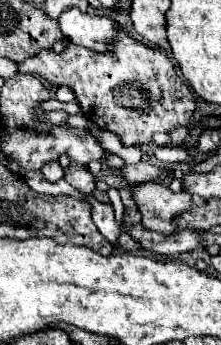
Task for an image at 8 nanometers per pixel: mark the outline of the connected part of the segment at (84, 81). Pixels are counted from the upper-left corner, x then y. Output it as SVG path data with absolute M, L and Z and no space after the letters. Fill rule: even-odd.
M118 30L112 48L106 52L68 44L60 54L42 50L20 62L18 72L42 76L52 86L70 86L84 116L102 130L118 134L126 146L146 144L154 132L168 132L172 126L190 124L196 110L192 90L182 82L172 60L160 50L134 40L124 30Z

